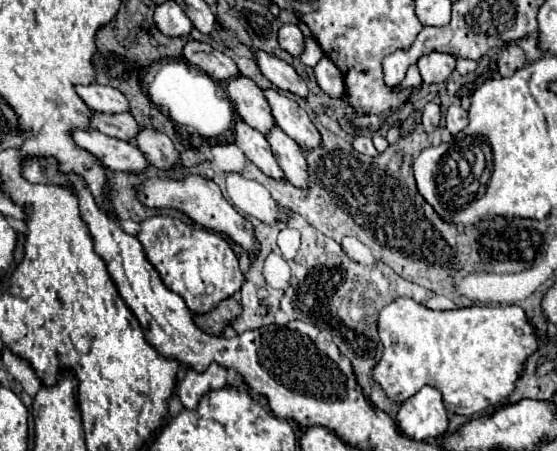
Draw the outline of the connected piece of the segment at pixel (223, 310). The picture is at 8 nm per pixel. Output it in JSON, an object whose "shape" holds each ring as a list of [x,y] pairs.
{"shape":[[[228,297],[224,301],[220,301],[212,311],[208,313],[200,313],[194,315],[194,323],[208,335],[218,335],[228,323],[230,319],[234,319],[236,315],[240,315],[240,303],[234,297]]]}

